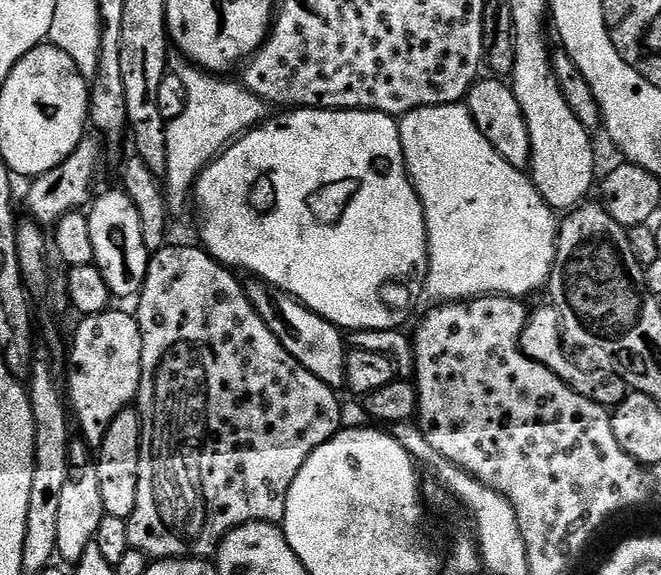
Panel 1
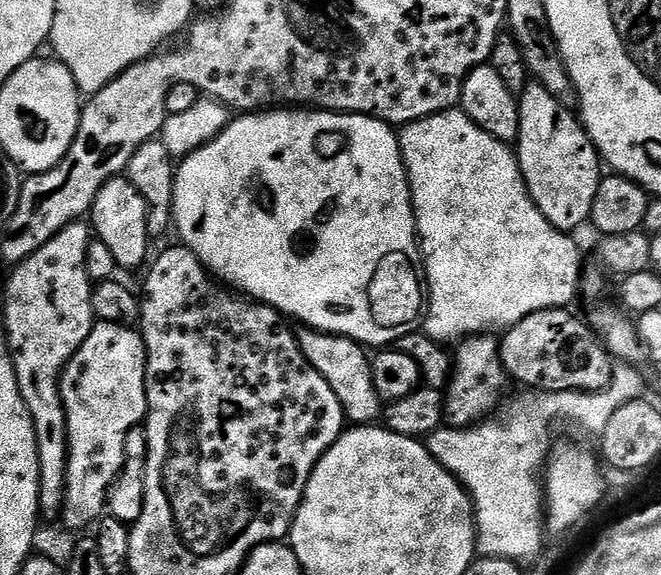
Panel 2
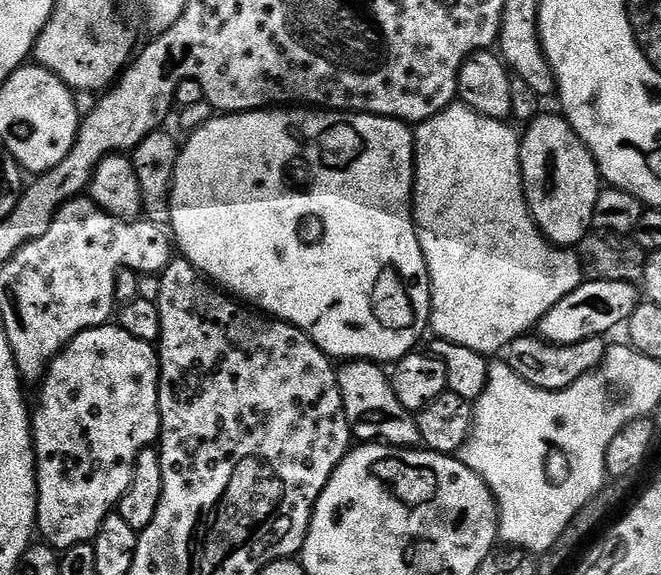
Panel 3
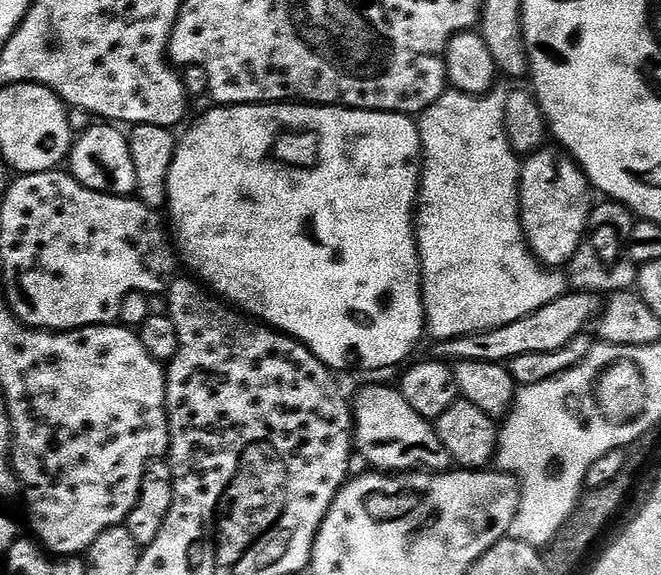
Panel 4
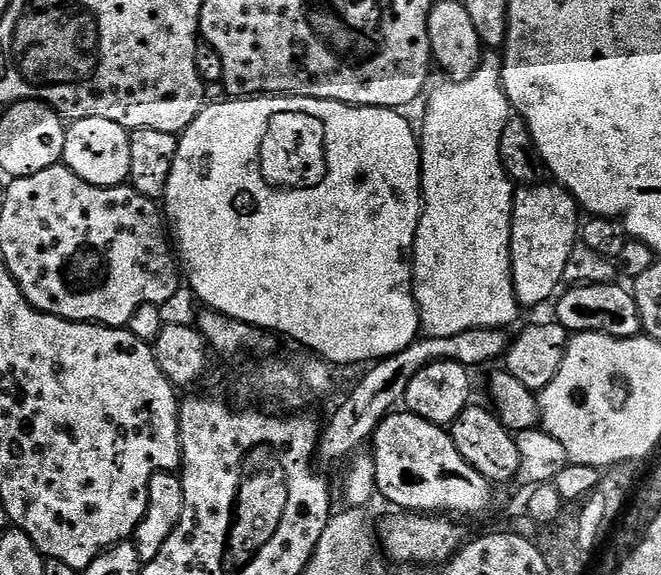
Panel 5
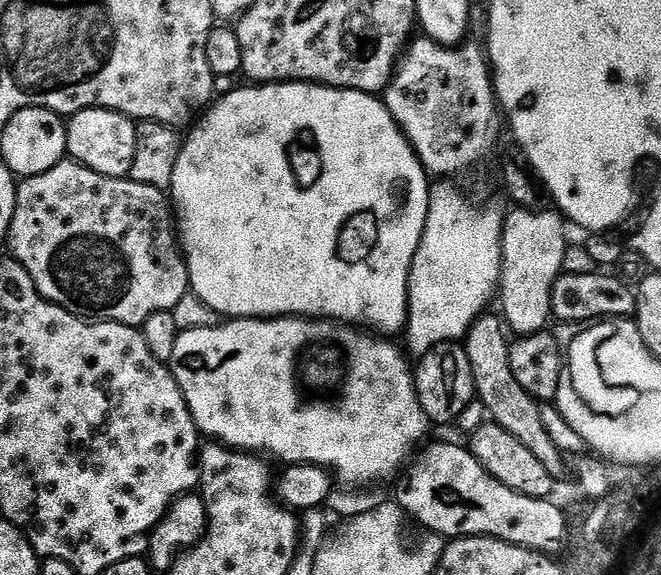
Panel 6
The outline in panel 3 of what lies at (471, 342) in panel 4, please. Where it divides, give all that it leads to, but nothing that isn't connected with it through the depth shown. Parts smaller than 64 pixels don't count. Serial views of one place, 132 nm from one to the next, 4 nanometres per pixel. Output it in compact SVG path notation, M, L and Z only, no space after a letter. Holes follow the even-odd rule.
M585 279L574 291L566 294L566 298L562 298L562 302L554 302L554 306L550 306L550 310L546 310L546 314L540 319L538 325L538 335L547 344L573 344L574 342L589 340L595 336L604 338L607 337L607 332L614 331L619 324L620 327L627 325L634 310L641 302L642 292L636 284Z

